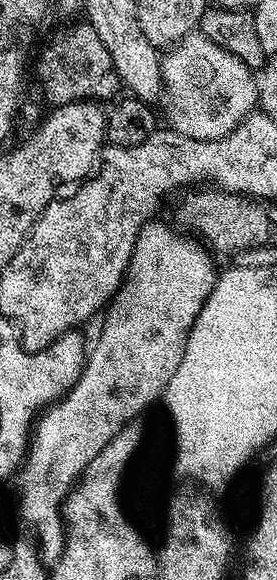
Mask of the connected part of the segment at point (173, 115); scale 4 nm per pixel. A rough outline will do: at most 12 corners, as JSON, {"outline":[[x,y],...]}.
{"outline":[[194,31],[161,59],[168,128],[225,137],[259,105],[254,70]]}

